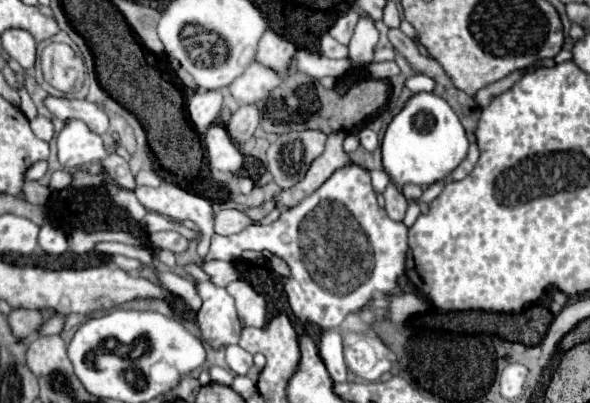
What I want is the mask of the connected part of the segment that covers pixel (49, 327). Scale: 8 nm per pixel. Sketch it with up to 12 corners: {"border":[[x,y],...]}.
{"border":[[50,317],[38,335],[56,335],[62,331],[64,317]]}

